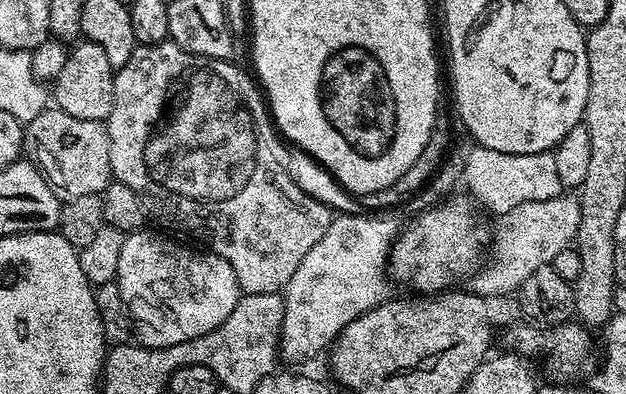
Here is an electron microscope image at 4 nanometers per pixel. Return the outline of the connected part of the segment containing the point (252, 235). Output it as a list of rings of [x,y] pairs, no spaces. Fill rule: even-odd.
[[[172,42],[134,48],[131,58],[116,69],[113,78],[113,109],[107,121],[109,171],[114,181],[138,190],[146,188],[158,196],[151,210],[171,212],[171,226],[173,210],[175,222],[181,222],[191,208],[197,208],[203,220],[201,236],[205,226],[221,230],[212,251],[235,270],[240,291],[268,296],[284,289],[307,250],[327,234],[331,209],[308,196],[291,178],[285,161],[286,145],[275,131],[258,85],[253,84],[241,77],[233,62],[197,56]],[[183,146],[191,146],[191,160],[183,156]]]

